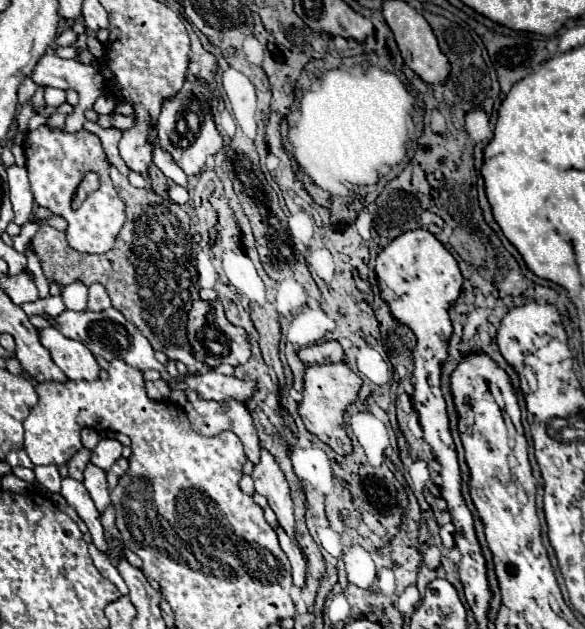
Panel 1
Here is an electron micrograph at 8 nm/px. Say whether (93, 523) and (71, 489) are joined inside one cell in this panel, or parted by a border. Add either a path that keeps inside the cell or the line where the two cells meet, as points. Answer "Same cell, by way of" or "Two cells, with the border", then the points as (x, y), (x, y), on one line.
Same cell, by way of (82, 506)

